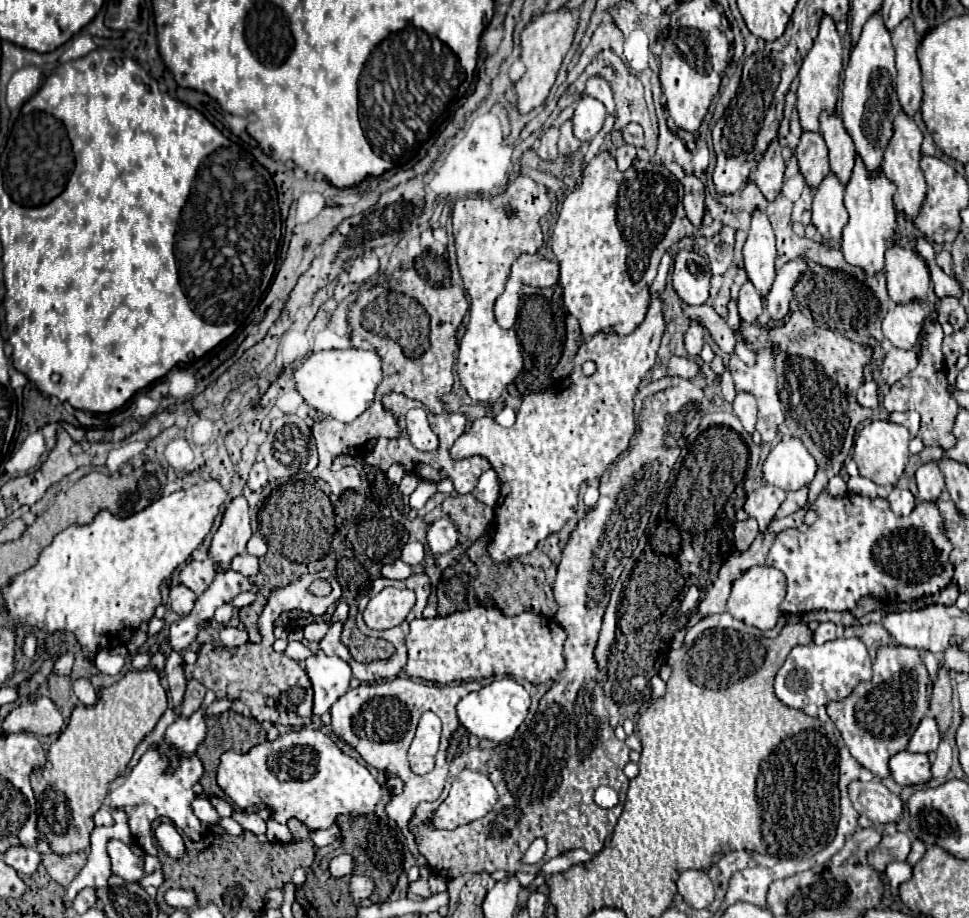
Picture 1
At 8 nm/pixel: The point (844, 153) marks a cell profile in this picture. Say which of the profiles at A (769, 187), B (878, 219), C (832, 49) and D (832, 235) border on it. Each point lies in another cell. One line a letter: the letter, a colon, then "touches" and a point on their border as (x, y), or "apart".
A: apart
B: touches (852, 170)
C: touches (820, 115)
D: touches (837, 177)

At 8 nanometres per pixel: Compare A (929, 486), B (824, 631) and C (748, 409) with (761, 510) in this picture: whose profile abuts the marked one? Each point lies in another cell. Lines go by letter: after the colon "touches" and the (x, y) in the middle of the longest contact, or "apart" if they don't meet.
A: apart
B: apart
C: apart

